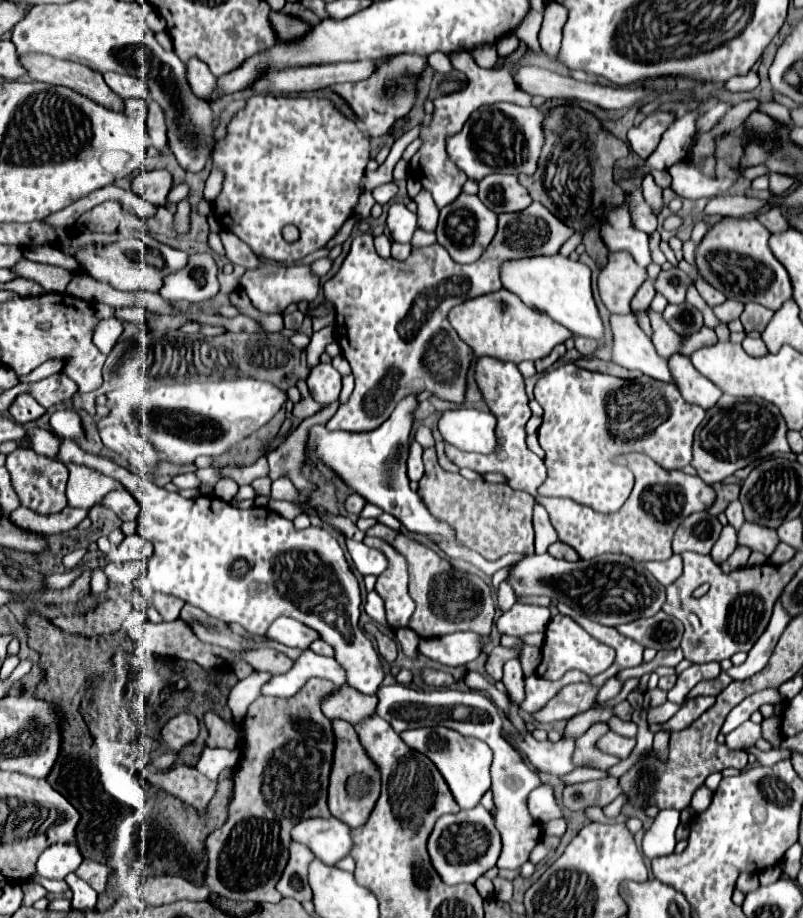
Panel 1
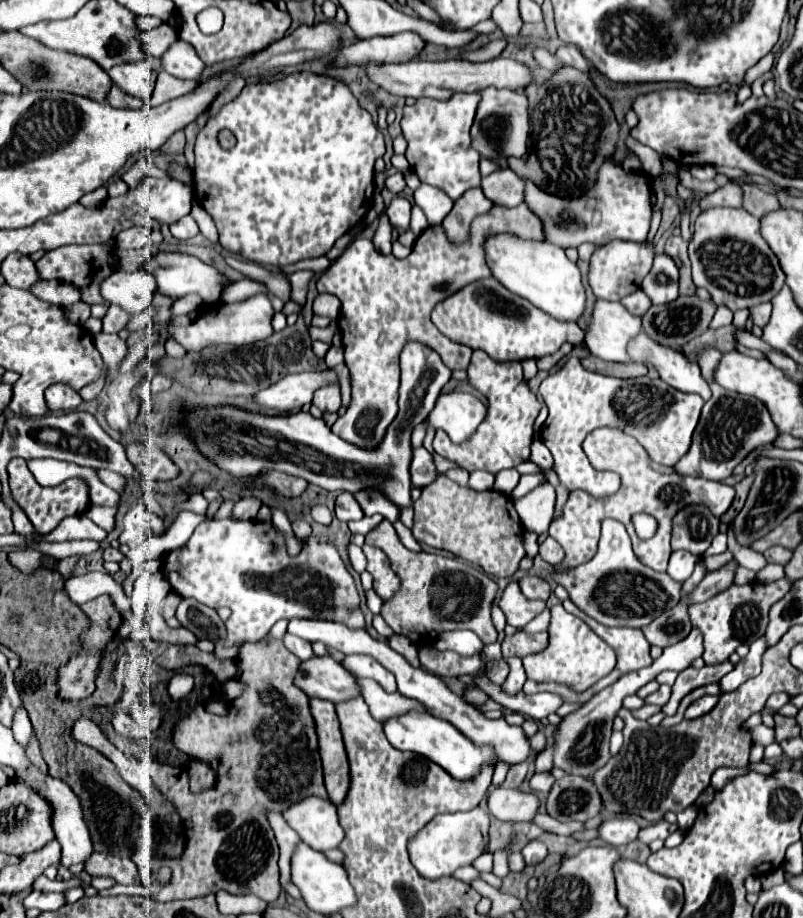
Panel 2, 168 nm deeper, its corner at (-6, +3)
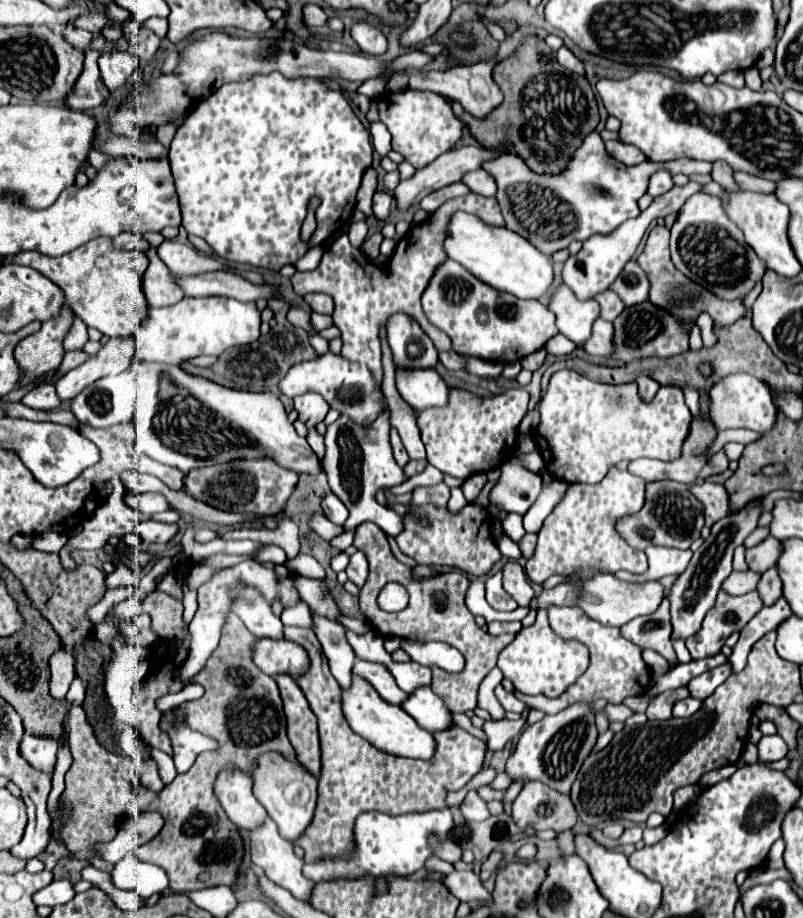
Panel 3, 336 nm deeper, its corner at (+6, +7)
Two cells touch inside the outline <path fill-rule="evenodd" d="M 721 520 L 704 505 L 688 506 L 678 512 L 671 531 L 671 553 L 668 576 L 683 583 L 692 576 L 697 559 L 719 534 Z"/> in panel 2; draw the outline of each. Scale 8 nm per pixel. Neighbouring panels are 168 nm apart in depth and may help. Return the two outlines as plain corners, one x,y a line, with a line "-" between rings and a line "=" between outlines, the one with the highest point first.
704,505
688,506
678,512
671,531
672,551
688,551
699,557
719,534
721,520
=
674,551
671,553
667,565
668,576
682,584
683,581
686,581
688,577
692,576
698,558
700,557
688,551

